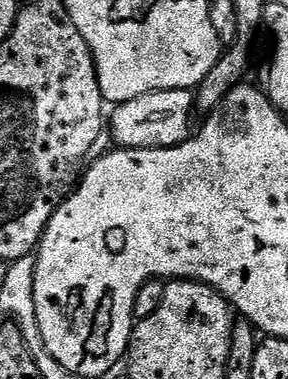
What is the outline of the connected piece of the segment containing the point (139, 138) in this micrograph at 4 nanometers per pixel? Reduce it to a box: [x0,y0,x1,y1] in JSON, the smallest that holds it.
[108,90,196,150]

